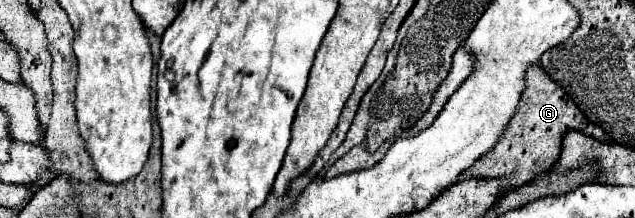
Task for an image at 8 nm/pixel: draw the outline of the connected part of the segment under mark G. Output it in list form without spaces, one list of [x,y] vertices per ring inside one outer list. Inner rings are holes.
[[[534,64],[526,70],[526,88],[522,92],[520,104],[516,108],[514,118],[510,120],[510,124],[506,126],[502,138],[498,140],[498,144],[480,160],[476,160],[458,180],[464,180],[466,176],[482,176],[482,178],[502,178],[502,176],[512,176],[512,182],[504,188],[504,192],[512,190],[514,186],[522,186],[530,180],[534,180],[536,176],[540,176],[542,172],[548,172],[558,156],[560,156],[560,148],[562,148],[562,136],[568,130],[580,130],[588,136],[600,138],[600,126],[592,124],[582,112],[580,108],[574,104],[574,100],[542,70],[540,64]],[[514,132],[524,132],[524,152],[520,156],[520,152],[514,152]]]

